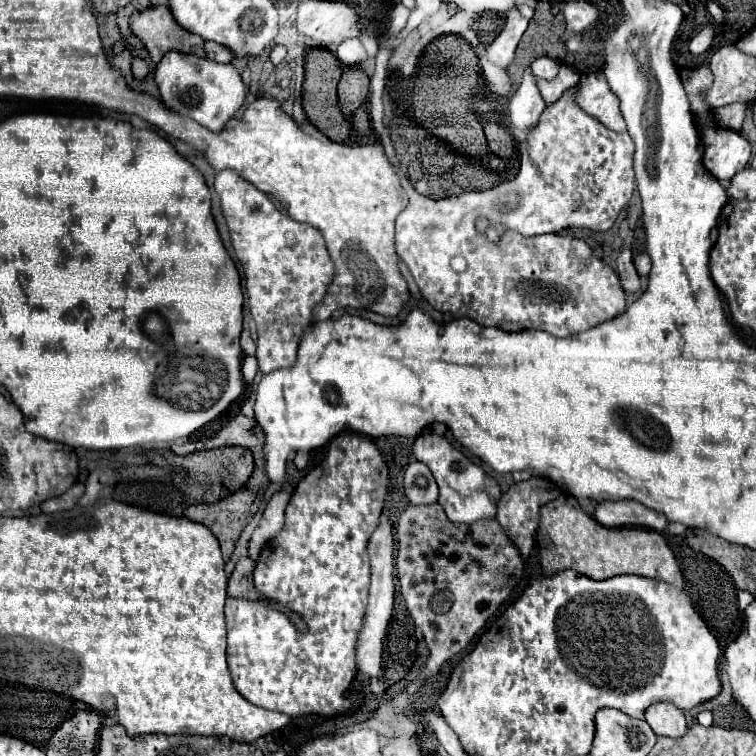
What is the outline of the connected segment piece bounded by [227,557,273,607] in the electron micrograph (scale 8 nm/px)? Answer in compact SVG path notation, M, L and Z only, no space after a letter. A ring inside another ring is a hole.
M241 557L237 561L233 575L229 577L227 595L239 597L239 599L249 599L249 601L263 601L263 603L269 603L273 607L273 603L267 601L263 595L259 595L257 589L253 587L253 569L255 569L255 563L249 557Z

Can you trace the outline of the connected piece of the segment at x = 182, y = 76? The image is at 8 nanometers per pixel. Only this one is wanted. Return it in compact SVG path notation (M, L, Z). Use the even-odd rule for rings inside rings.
M169 51L169 55L165 55L161 63L157 63L153 79L159 87L161 101L167 109L191 117L193 121L215 133L221 131L225 123L239 111L246 97L241 75L231 63L223 65L179 51Z

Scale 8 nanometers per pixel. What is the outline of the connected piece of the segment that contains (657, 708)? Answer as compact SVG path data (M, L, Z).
M655 703L647 709L645 721L651 725L657 737L683 737L687 731L687 721L681 709L671 703Z

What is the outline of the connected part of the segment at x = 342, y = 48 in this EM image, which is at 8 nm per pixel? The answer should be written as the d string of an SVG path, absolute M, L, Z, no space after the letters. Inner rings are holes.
M347 39L347 41L343 41L343 43L337 47L335 55L339 57L339 61L341 61L343 65L357 65L357 63L361 63L361 61L367 59L365 47L361 45L359 39Z

